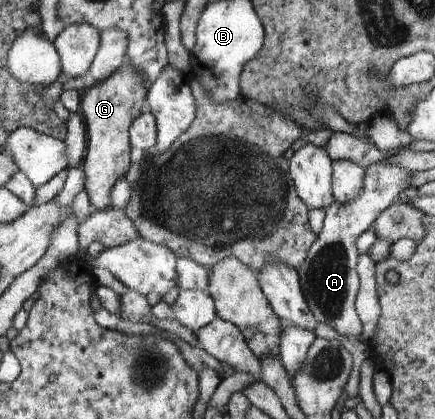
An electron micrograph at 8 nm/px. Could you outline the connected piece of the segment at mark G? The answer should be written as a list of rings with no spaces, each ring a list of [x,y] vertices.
[[[129,63],[99,84],[89,83],[89,90],[81,98],[81,112],[87,130],[87,148],[81,167],[85,172],[85,190],[97,211],[113,208],[111,191],[115,182],[125,179],[135,151],[130,144],[129,129],[140,113],[147,96],[145,78]]]

